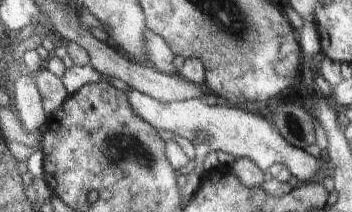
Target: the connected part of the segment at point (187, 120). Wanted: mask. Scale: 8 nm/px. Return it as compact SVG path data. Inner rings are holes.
M130 89L125 93L129 97L130 107L133 107L133 111L144 120L148 120L154 128L170 131L189 139L195 146L194 160L199 167L209 151L226 151L235 158L249 158L266 174L274 163L282 163L288 167L292 177L302 183L320 180L325 174L319 168L315 156L289 143L259 113L231 107L223 102L210 106L205 104L201 98L165 103L137 90Z

